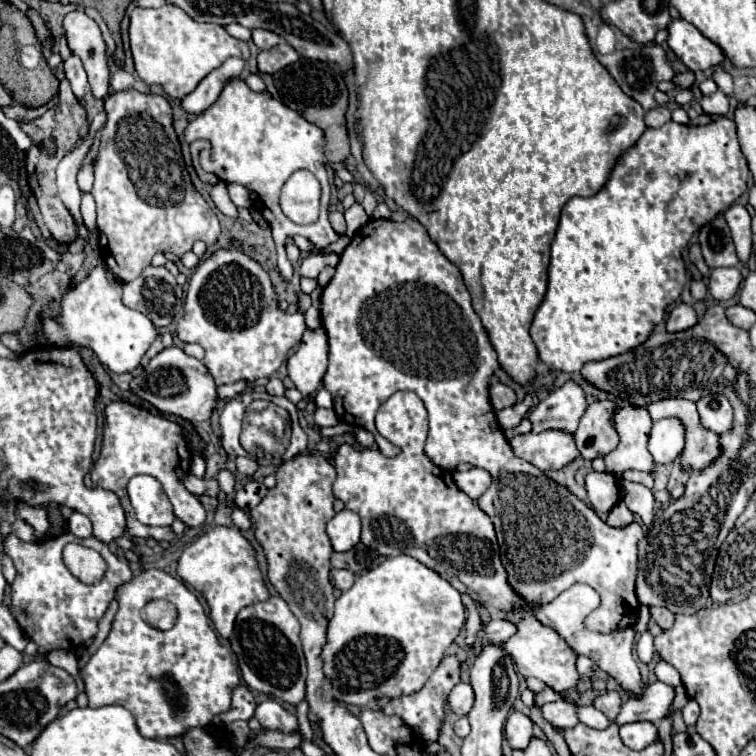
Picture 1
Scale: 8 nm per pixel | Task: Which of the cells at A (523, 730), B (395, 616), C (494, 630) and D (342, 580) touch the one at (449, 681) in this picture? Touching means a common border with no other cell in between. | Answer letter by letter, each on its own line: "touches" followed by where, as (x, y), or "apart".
A: apart
B: touches (415, 692)
C: apart
D: apart

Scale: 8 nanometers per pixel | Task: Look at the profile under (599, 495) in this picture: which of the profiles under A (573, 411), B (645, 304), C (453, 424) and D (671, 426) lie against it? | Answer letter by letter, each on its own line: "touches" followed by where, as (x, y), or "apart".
A: apart
B: apart
C: touches (594, 510)
D: apart

